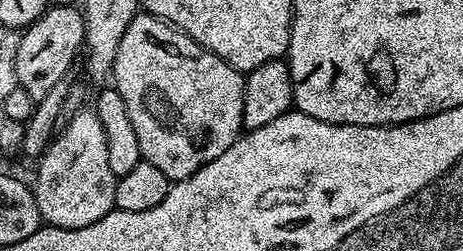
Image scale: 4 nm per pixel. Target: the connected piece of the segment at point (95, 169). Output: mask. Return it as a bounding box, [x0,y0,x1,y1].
[33,106,117,228]

